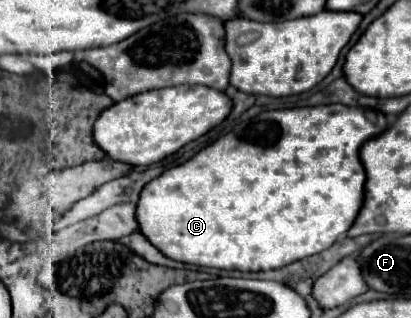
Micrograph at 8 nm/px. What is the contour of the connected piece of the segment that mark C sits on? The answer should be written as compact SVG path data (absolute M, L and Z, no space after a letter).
M329 104L329 106L313 106L313 108L283 108L283 110L267 110L255 116L247 124L235 126L231 132L217 138L213 144L203 148L199 154L195 154L191 160L187 160L181 166L173 166L165 170L159 178L153 178L143 188L143 194L137 202L137 222L139 232L167 258L183 262L183 264L195 264L203 268L217 268L217 270L239 270L239 272L261 272L261 270L275 270L283 268L291 262L303 260L311 254L323 252L329 248L341 234L345 234L355 216L359 214L359 208L363 204L363 184L365 184L365 170L359 160L359 148L367 138L373 138L387 128L387 116L379 112L379 116L373 110L365 108L351 108L343 104Z

